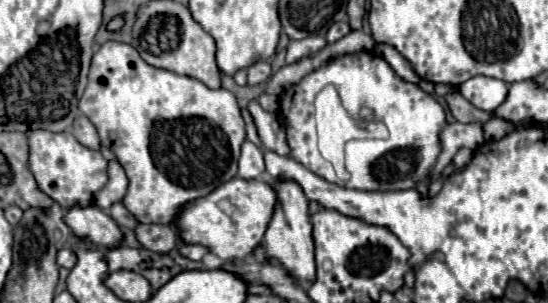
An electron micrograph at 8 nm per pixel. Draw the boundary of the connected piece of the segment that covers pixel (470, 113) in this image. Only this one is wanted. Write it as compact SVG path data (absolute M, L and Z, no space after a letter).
M457 90L445 96L451 114L455 116L455 120L467 124L467 122L487 122L491 118L491 112L479 110L475 106L471 106L471 102L467 102Z

